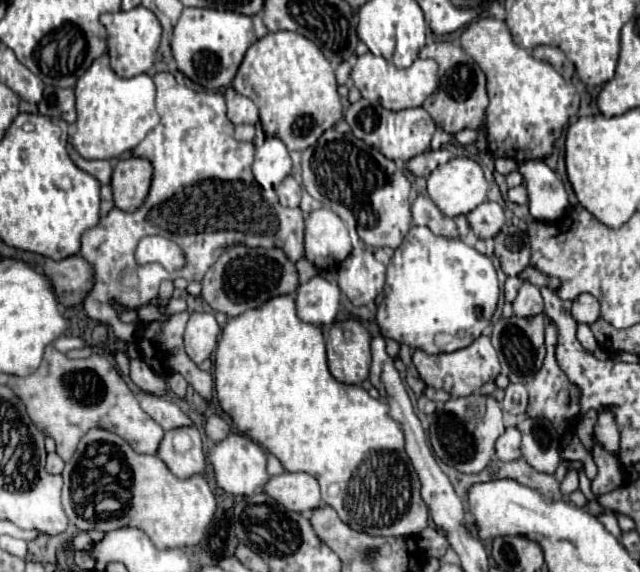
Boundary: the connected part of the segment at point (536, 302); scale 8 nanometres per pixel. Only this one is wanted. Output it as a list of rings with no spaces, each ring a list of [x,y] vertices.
[[[522,282],[520,290],[518,290],[518,296],[512,302],[512,308],[514,308],[516,316],[524,316],[524,318],[540,314],[544,310],[540,288],[530,284],[530,282]]]

